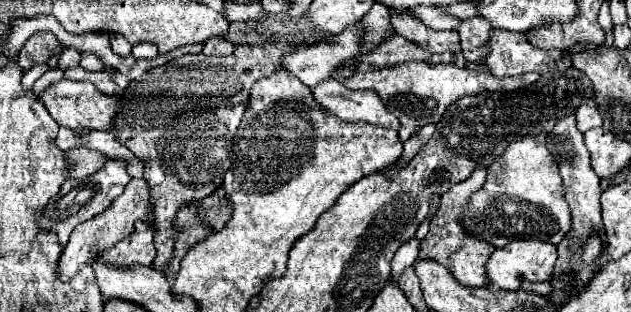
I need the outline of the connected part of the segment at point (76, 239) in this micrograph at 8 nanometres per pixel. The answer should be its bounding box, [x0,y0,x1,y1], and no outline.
[57,179,151,283]

